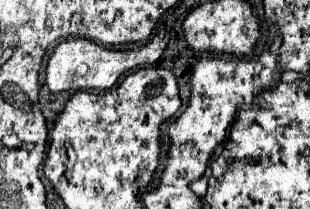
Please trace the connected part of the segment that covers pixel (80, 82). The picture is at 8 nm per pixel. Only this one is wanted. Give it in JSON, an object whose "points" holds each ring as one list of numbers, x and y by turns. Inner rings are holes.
{"points":[[166,33,164,38,155,36,147,44,129,48,129,50,109,50,85,38,61,42,47,62,47,86,53,94,65,92,65,90,109,90,113,88,113,84,119,80,121,74,157,63,169,39,169,33]]}

